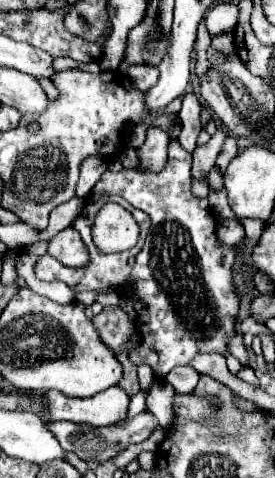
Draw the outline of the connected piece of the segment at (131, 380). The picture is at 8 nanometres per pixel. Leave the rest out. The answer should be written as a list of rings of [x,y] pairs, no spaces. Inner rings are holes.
[[[128,351],[118,353],[122,367],[124,367],[124,377],[120,381],[120,387],[124,387],[124,391],[128,391],[128,395],[134,395],[138,391],[138,375],[136,375],[136,367],[134,363],[130,363],[128,359]]]

